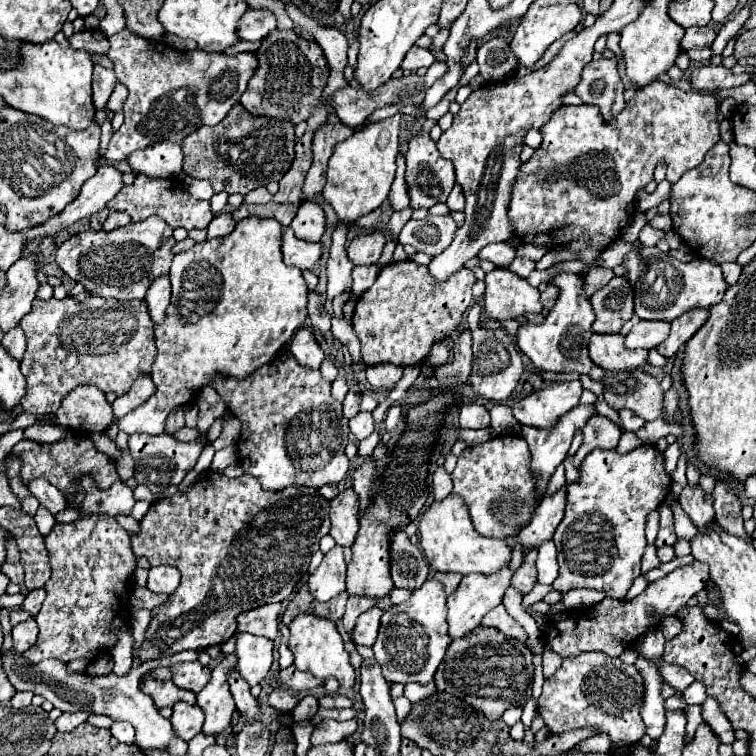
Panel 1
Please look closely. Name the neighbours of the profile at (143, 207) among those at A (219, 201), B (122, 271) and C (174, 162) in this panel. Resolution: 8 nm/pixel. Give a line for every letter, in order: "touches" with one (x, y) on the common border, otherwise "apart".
A: touches (210, 209)
B: touches (154, 216)
C: touches (158, 177)

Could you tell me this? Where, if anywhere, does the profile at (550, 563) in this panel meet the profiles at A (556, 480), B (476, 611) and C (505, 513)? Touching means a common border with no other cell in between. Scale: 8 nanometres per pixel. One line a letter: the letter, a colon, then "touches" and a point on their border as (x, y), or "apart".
A: apart
B: apart
C: apart

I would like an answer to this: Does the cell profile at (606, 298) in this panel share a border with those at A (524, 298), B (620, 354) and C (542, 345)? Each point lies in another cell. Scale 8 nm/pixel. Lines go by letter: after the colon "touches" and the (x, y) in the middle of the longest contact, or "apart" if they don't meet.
A: apart
B: touches (606, 333)
C: touches (593, 313)

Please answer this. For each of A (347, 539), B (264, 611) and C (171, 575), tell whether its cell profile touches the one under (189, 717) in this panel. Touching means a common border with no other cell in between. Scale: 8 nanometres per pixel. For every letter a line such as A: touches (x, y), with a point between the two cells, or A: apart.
A: apart
B: apart
C: apart

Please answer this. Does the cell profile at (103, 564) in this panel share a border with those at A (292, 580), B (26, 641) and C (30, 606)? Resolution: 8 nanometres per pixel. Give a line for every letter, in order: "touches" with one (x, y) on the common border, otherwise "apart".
A: touches (131, 548)
B: touches (37, 636)
C: touches (41, 602)

